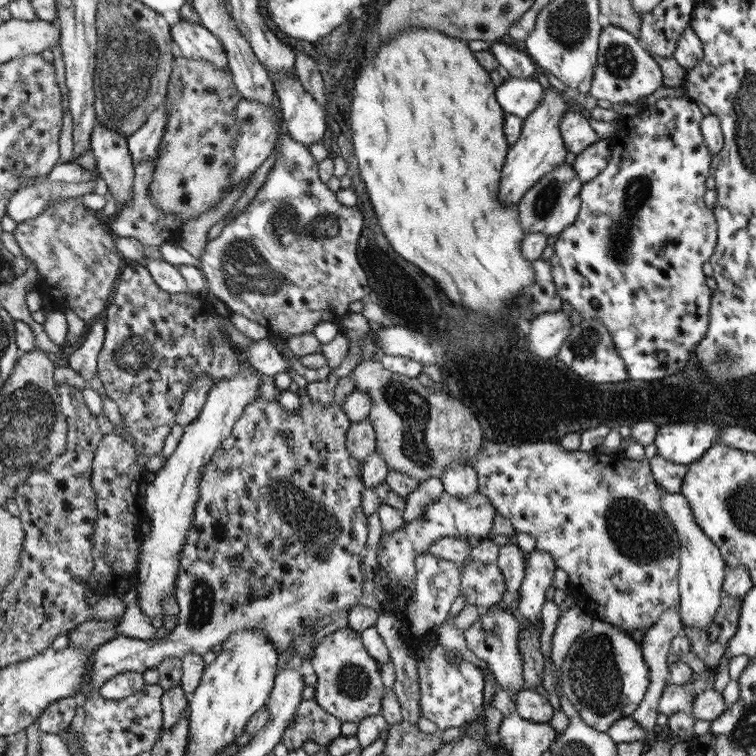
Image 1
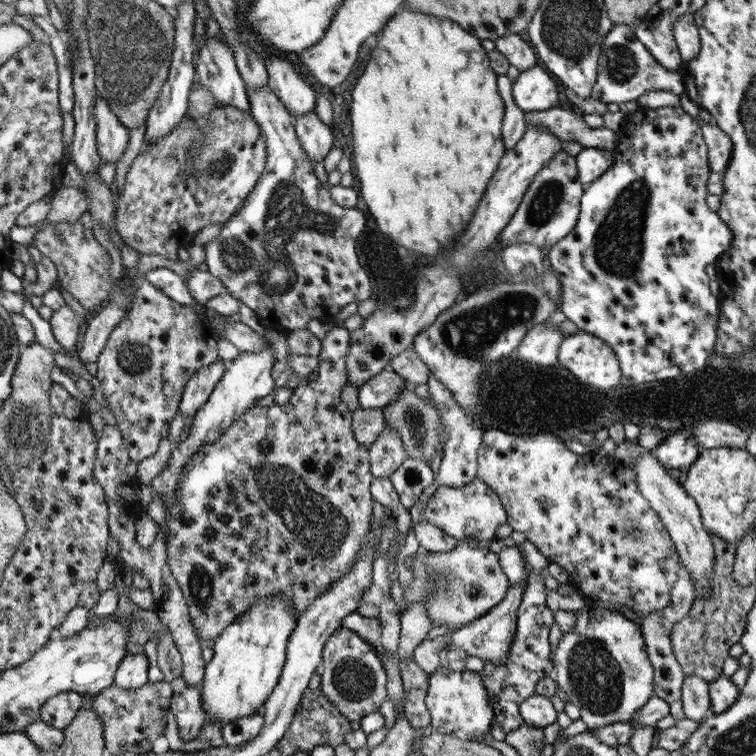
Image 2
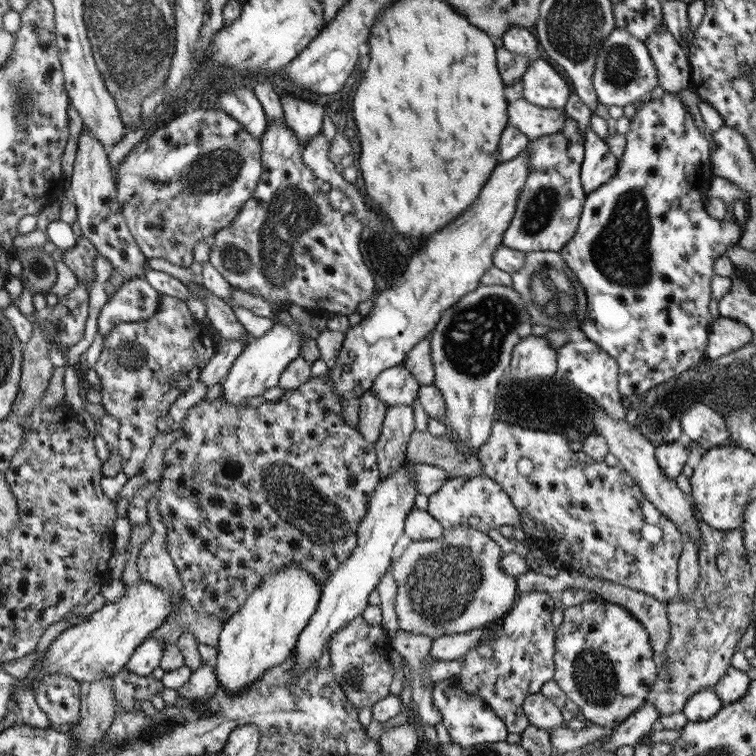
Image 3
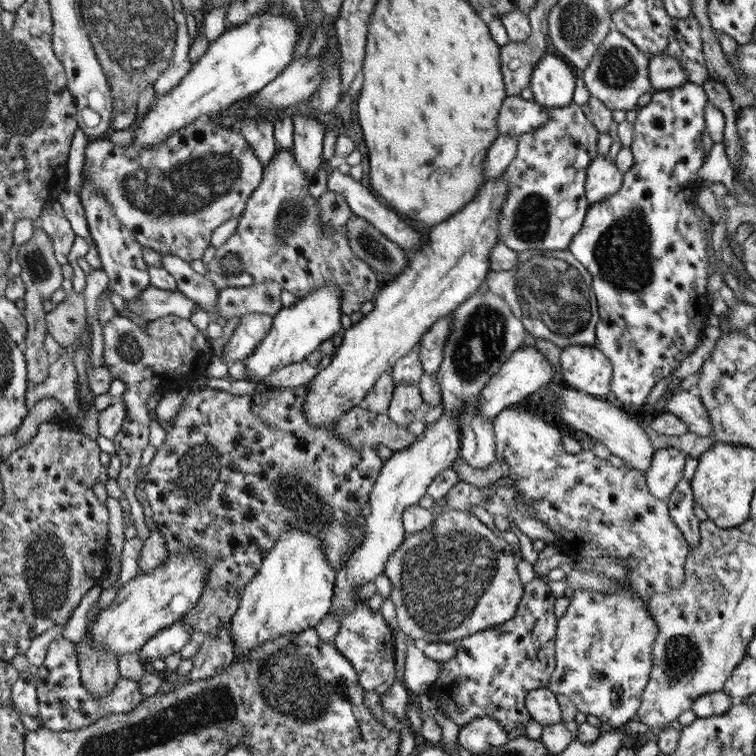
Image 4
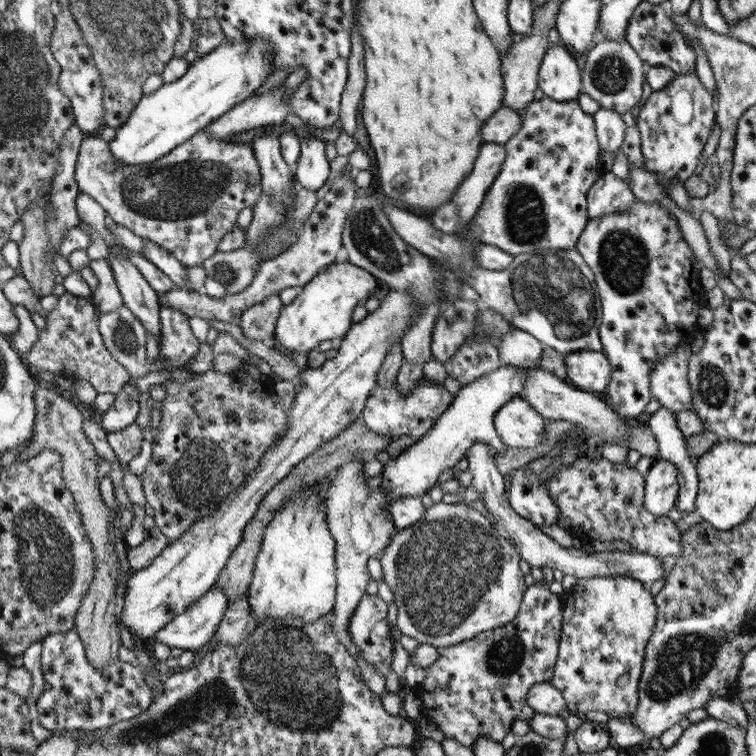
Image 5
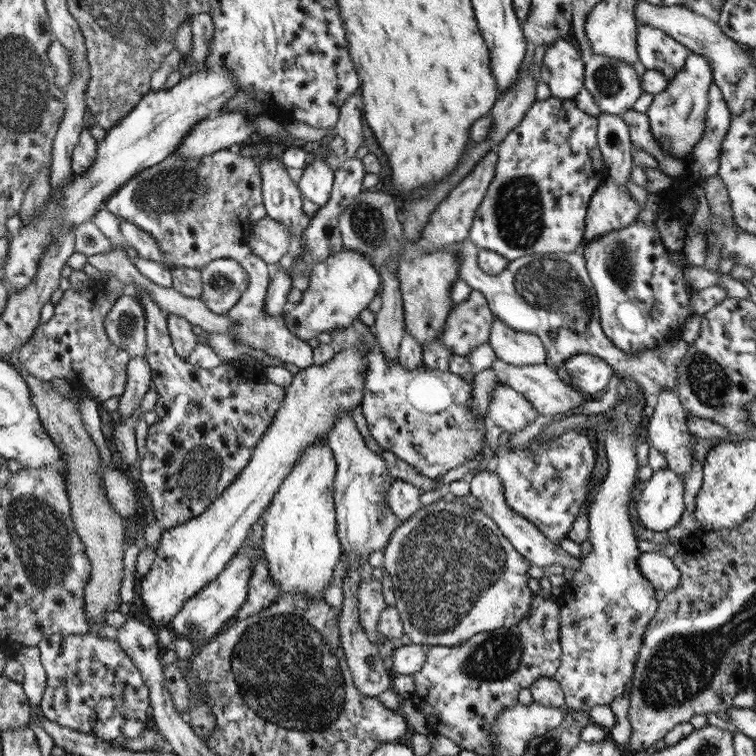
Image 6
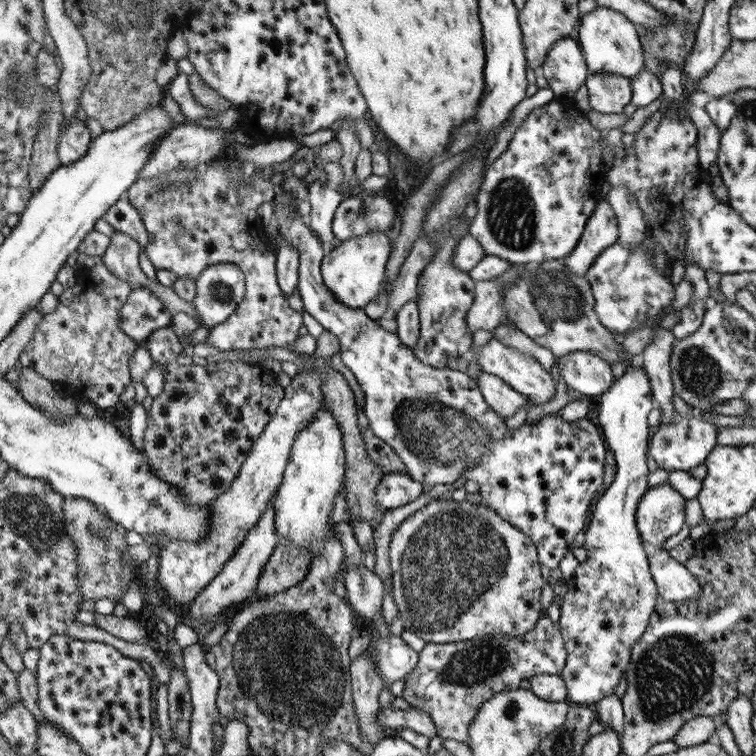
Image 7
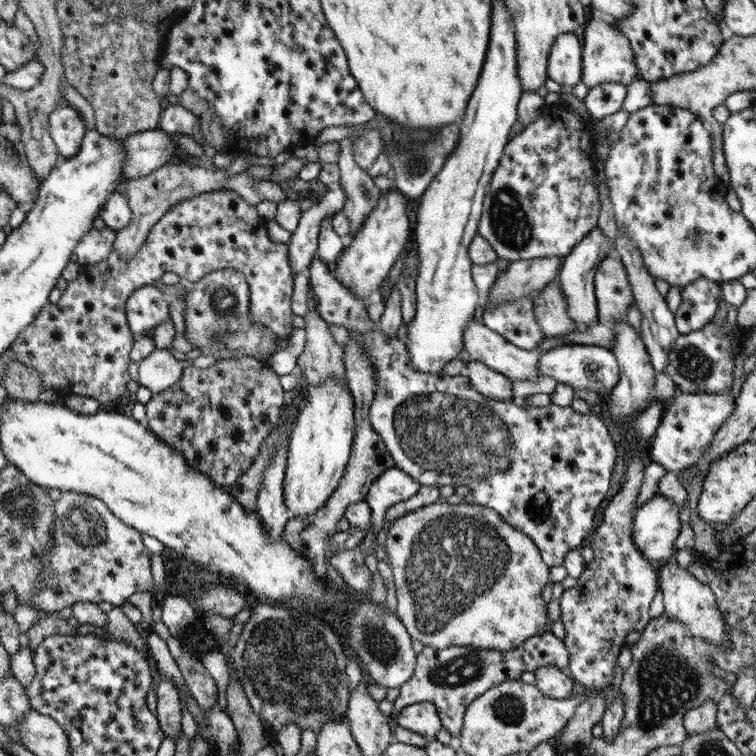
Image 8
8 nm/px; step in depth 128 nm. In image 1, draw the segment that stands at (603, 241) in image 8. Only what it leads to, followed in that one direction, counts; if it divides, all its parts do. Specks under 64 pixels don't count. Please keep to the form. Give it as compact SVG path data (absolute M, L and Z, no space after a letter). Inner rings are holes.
M600 139L586 148L582 153L576 155L573 169L583 183L596 178L611 158L609 139Z

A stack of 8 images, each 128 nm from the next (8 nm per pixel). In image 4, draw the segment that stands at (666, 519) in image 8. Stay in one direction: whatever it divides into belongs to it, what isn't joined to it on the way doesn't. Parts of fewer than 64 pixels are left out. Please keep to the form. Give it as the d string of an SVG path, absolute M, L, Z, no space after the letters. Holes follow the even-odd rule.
M668 447L658 449L653 454L651 467L645 473L650 494L658 500L666 501L683 479L687 454L682 450Z

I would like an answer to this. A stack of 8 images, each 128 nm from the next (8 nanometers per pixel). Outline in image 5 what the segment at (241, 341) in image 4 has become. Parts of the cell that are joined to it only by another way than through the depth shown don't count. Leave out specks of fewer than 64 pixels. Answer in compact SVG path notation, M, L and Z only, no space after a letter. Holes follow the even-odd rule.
M273 294L245 310L238 318L238 325L248 338L265 341L275 333L283 305L279 294Z

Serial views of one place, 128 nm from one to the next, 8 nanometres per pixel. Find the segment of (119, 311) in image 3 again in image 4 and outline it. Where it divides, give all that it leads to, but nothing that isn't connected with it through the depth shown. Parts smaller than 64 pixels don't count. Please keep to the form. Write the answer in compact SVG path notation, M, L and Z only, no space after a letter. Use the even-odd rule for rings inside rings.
M152 285L144 289L137 301L126 301L126 308L146 321L156 320L167 314L188 319L195 308L203 309L178 290L160 290Z

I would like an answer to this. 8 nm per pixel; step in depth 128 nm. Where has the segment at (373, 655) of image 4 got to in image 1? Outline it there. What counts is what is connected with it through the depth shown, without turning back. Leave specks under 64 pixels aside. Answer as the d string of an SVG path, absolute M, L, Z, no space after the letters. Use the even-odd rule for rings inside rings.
M348 626L322 638L314 650L311 665L316 673L314 699L328 713L343 722L359 723L367 716L381 714L384 688L381 667L363 647L359 634Z

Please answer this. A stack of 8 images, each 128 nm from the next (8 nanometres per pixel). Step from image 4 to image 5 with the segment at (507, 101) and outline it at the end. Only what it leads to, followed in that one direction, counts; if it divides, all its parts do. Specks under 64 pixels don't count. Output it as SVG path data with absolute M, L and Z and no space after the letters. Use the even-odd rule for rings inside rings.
M501 105L482 127L483 142L499 145L508 142L520 130L523 111Z

